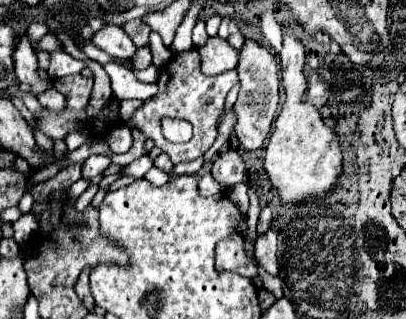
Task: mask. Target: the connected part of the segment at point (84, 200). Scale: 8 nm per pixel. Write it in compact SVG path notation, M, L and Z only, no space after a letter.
M91 184L87 190L77 198L74 209L79 213L83 212L93 200L98 190L99 186L97 184Z

